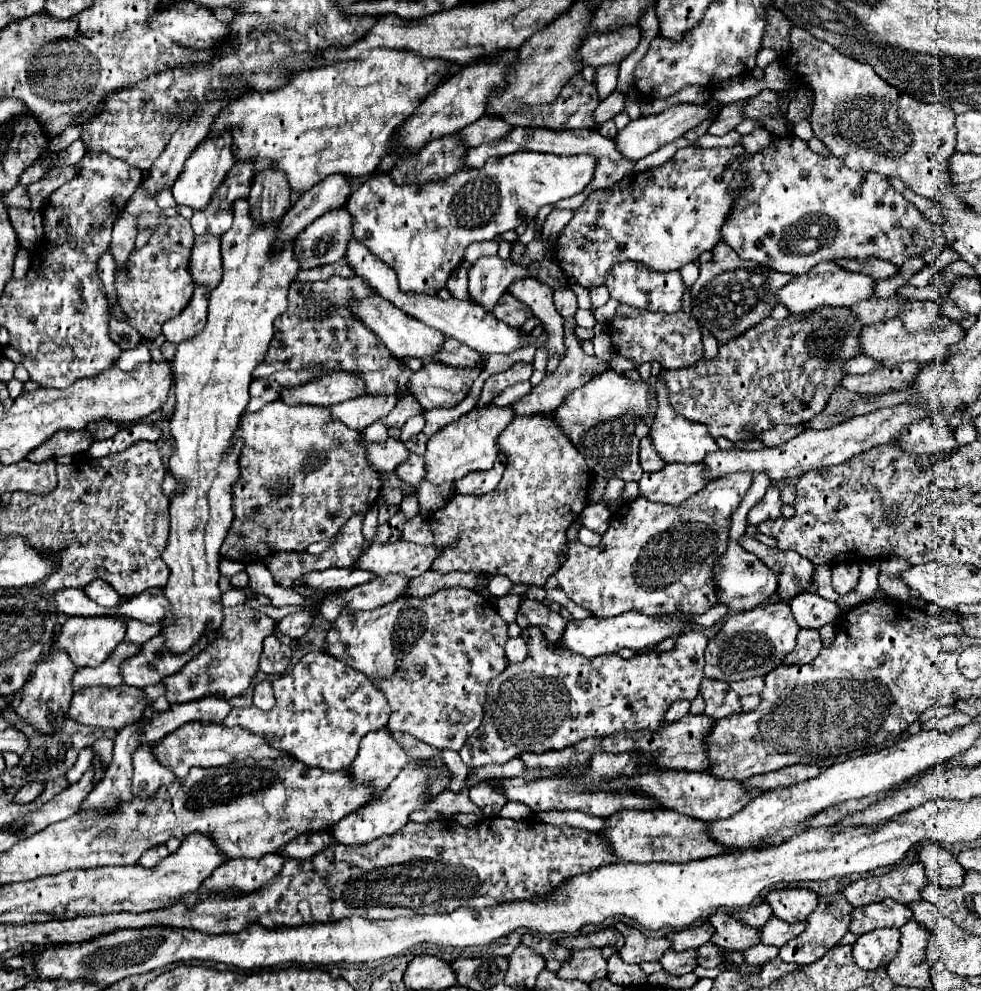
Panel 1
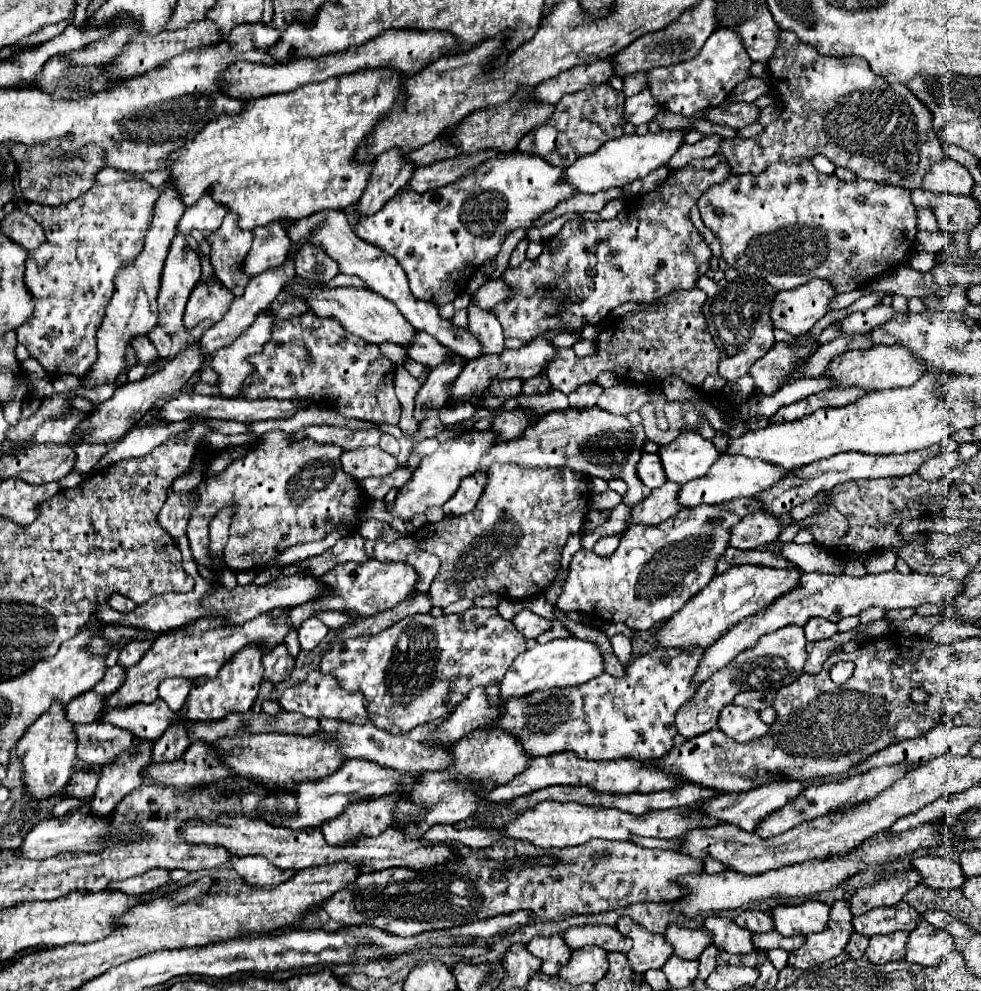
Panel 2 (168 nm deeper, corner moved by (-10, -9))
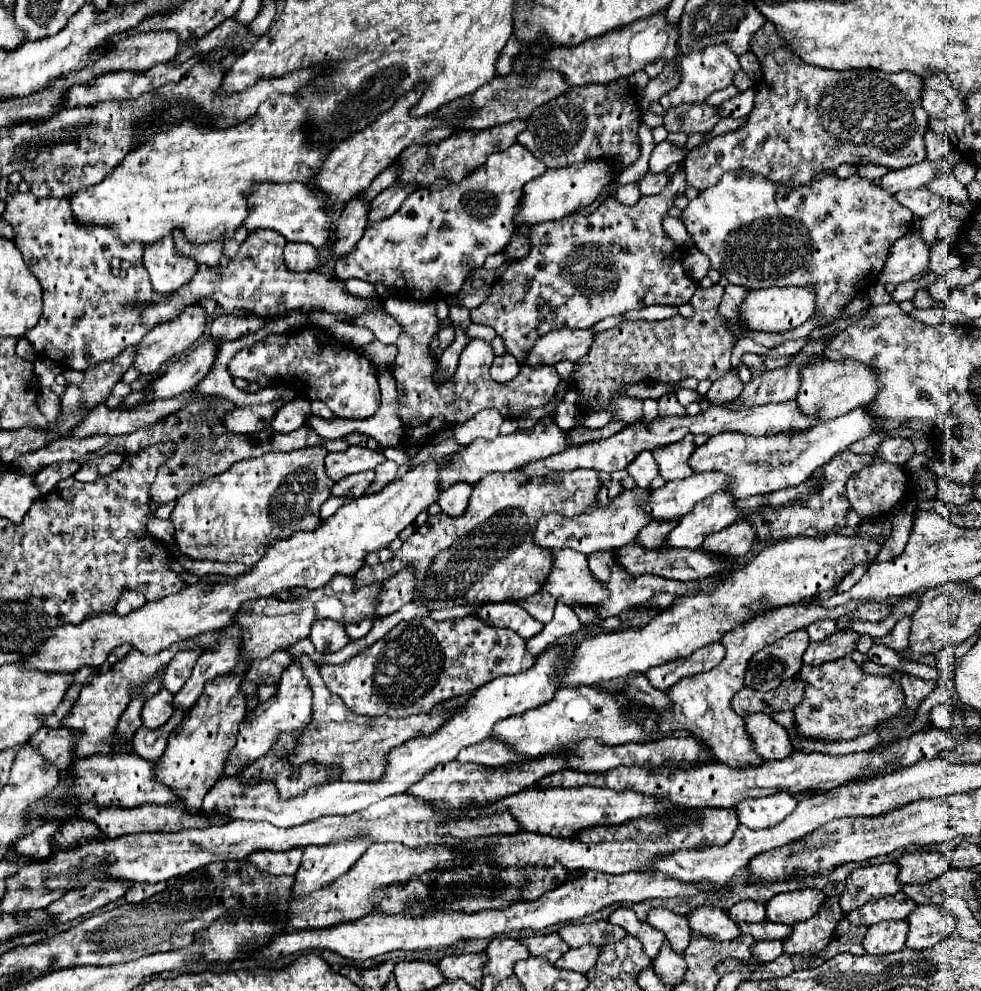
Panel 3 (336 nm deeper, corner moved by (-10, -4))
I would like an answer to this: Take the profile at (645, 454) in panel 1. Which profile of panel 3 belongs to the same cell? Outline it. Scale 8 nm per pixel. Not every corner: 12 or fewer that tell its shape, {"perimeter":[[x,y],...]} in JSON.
{"perimeter":[[642,451],[628,473],[638,487],[650,487],[658,475],[652,451]]}

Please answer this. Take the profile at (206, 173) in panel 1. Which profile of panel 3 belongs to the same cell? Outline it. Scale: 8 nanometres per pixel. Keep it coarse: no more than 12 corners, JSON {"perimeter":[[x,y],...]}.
{"perimeter":[[182,233],[176,239],[176,251],[204,265],[218,265],[224,239],[210,245],[190,245]]}

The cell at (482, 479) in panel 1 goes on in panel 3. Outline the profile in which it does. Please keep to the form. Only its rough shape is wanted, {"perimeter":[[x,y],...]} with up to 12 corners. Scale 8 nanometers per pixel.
{"perimeter":[[454,483],[440,493],[444,513],[466,511],[472,485]]}

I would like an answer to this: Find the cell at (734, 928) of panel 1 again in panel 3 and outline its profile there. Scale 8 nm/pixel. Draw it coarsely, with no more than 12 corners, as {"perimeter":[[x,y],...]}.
{"perimeter":[[698,907],[688,915],[694,933],[732,941],[740,929],[724,909]]}

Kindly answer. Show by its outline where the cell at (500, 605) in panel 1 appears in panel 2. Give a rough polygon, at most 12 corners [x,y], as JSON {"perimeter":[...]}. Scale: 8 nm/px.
{"perimeter":[[502,600],[498,614],[510,621],[524,604],[520,600]]}

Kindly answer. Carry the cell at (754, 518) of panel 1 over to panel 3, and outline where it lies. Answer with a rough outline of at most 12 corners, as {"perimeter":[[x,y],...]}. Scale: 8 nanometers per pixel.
{"perimeter":[[738,521],[712,533],[702,549],[744,557],[754,543],[754,527]]}

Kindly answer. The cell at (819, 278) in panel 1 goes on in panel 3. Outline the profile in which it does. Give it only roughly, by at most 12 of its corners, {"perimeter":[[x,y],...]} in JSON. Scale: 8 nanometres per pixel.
{"perimeter":[[814,289],[750,291],[740,319],[752,331],[786,333],[814,313]]}

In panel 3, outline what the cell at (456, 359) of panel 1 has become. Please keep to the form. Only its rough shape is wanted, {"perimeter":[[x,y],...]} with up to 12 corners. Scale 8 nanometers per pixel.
{"perimeter":[[382,309],[352,319],[382,343],[396,343],[402,325]]}

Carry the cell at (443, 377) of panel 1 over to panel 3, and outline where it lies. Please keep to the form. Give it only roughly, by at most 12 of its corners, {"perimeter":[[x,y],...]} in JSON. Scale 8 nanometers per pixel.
{"perimeter":[[556,329],[530,349],[528,367],[578,361],[592,345],[590,329]]}

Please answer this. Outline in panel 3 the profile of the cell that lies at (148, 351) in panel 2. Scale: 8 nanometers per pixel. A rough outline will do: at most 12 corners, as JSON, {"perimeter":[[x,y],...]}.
{"perimeter":[[190,305],[178,321],[158,325],[138,343],[134,367],[156,373],[194,347],[208,325],[206,309]]}

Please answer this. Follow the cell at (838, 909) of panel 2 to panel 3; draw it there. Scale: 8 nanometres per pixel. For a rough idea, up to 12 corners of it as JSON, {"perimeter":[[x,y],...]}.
{"perimeter":[[828,897],[812,919],[794,925],[784,953],[814,957],[826,949],[844,911]]}

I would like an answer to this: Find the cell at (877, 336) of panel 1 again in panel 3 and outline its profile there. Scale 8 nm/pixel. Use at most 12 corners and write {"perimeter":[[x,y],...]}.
{"perimeter":[[862,361],[806,365],[796,401],[832,419],[878,395]]}

